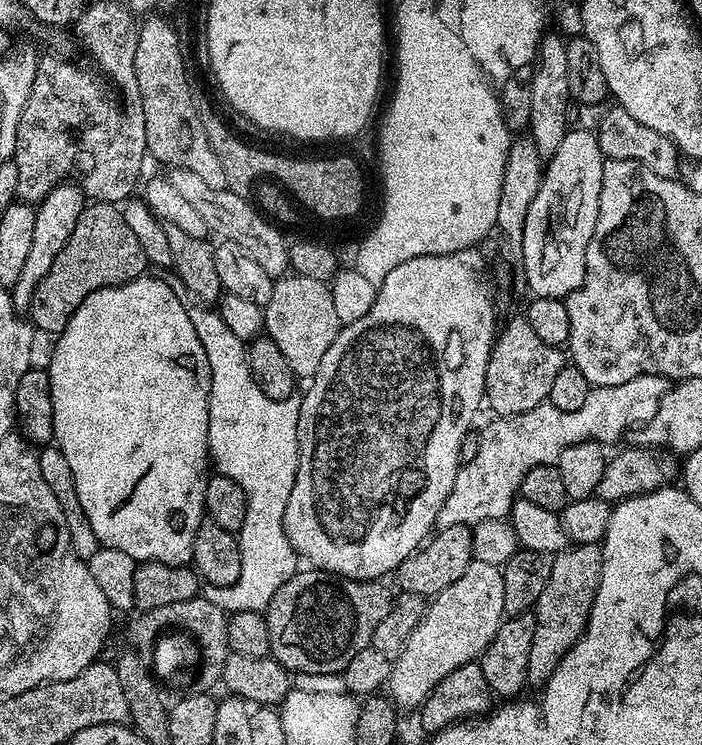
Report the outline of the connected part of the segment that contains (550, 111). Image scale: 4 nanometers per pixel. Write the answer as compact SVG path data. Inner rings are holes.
M541 35L540 46L530 72L528 93L530 94L530 139L536 144L537 150L544 158L551 158L558 150L562 138L570 130L568 124L568 104L573 103L570 90L570 78L566 74L566 50L568 45L565 37Z

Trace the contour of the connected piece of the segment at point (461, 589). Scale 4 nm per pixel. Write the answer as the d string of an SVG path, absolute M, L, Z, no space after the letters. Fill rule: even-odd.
M472 559L458 582L450 582L446 590L431 597L424 609L424 617L414 626L414 634L406 642L402 654L392 663L392 673L386 685L387 695L397 709L419 709L424 699L458 666L479 661L490 646L494 634L506 619L502 598L503 571L490 566L490 562Z

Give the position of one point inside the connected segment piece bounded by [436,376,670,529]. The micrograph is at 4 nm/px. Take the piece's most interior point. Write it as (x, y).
(487, 484)

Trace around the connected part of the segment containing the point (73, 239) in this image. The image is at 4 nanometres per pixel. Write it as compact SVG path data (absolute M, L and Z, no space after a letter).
M89 203L74 225L74 234L70 234L66 246L62 246L62 254L54 258L50 274L46 274L46 278L42 278L34 290L31 323L41 332L59 334L68 324L74 310L78 310L83 302L80 296L86 299L94 294L94 290L137 280L145 275L149 264L137 235L126 224L121 209L115 204Z

